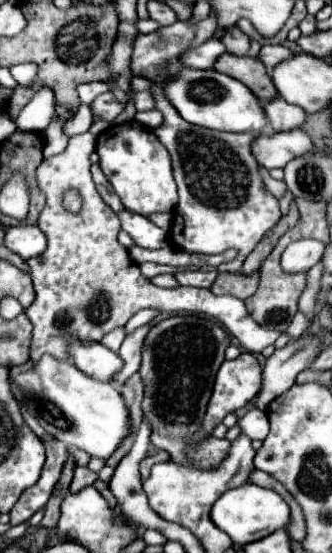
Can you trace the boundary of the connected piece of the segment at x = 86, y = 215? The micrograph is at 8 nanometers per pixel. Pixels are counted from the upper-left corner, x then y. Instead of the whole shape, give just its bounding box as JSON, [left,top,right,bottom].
[25,132,282,360]

